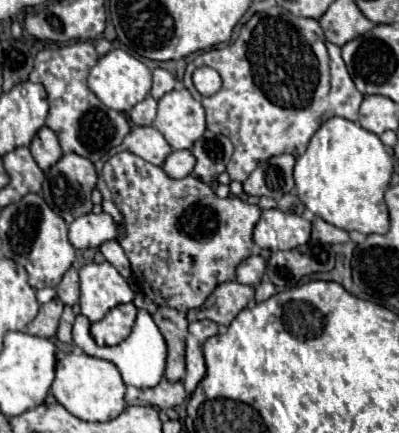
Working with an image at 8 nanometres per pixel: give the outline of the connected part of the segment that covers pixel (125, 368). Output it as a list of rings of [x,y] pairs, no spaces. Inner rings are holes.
[[[138,309],[138,317],[134,321],[134,327],[132,327],[132,333],[118,345],[114,347],[98,347],[94,343],[94,339],[90,337],[90,321],[84,317],[84,315],[78,315],[76,321],[74,321],[74,329],[72,329],[72,335],[74,335],[74,343],[86,353],[86,355],[92,355],[92,357],[100,357],[100,359],[106,359],[110,363],[114,363],[124,379],[126,385],[132,385],[132,387],[138,387],[138,389],[146,389],[146,387],[156,387],[164,375],[164,365],[166,365],[166,343],[164,343],[164,337],[160,333],[160,329],[156,327],[156,323],[152,321],[150,313],[146,309]]]

